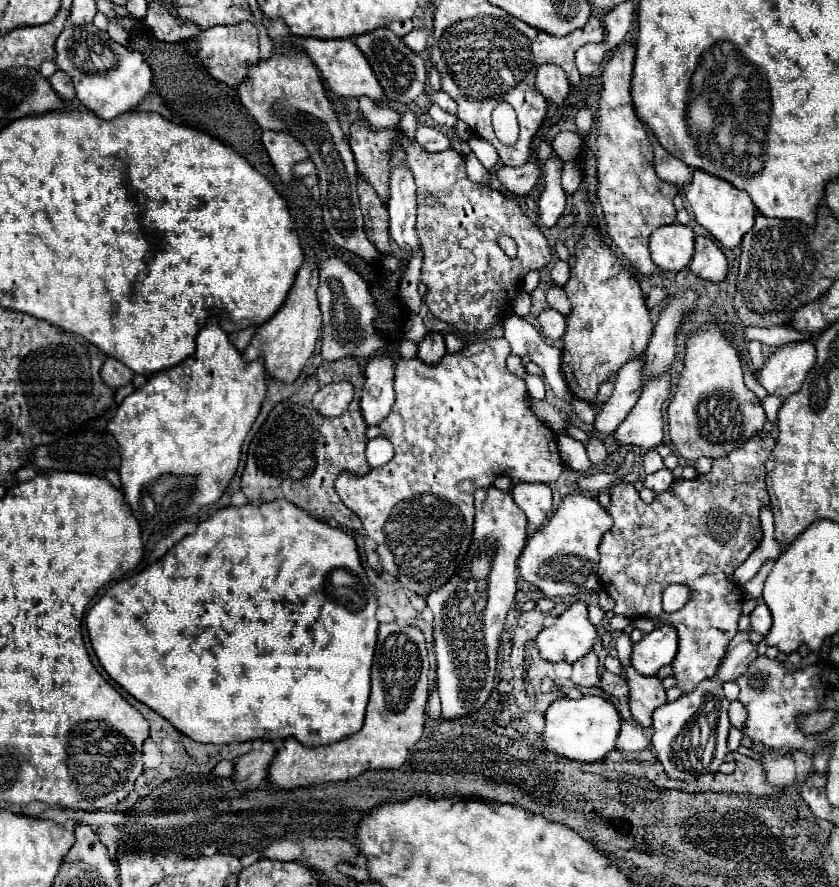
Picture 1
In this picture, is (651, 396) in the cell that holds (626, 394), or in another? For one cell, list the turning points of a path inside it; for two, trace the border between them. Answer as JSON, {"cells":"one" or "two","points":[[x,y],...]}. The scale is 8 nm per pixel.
{"cells":"two","points":[[614,434],[618,425],[624,421],[628,413],[638,402],[642,394],[644,381]]}

